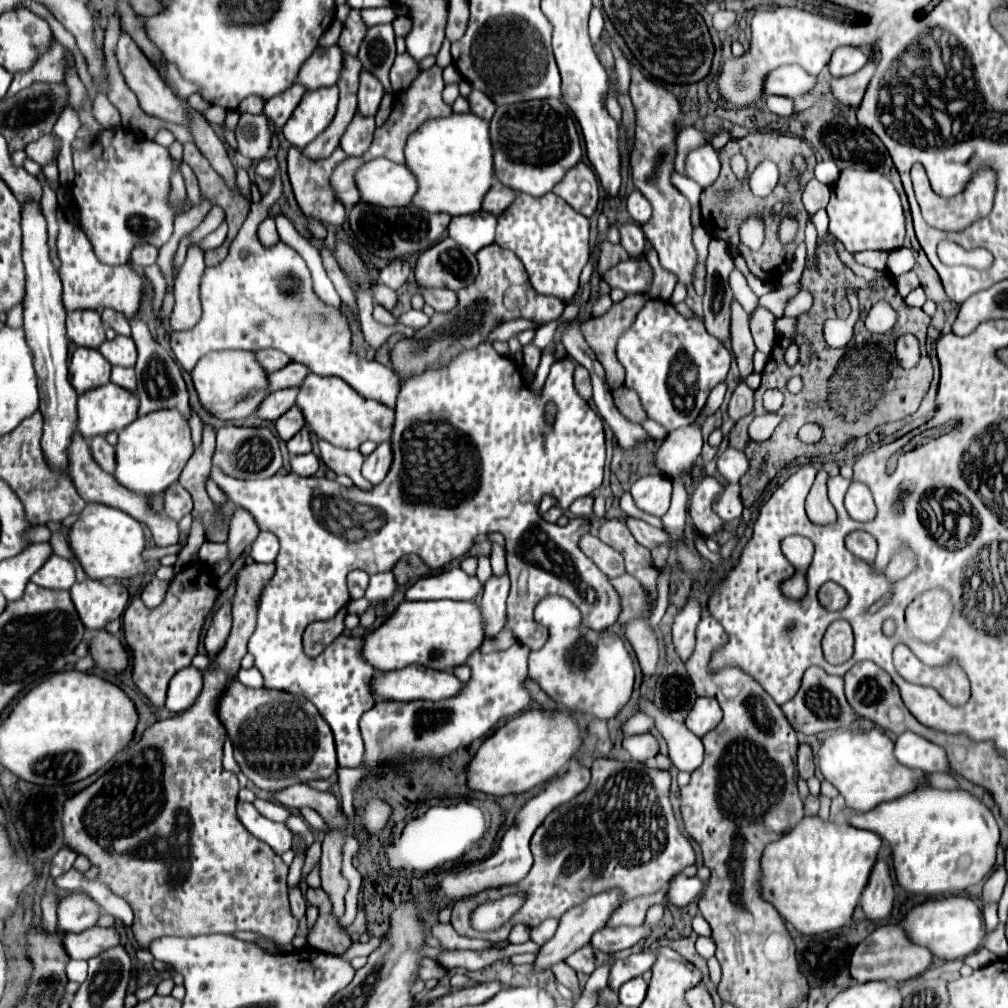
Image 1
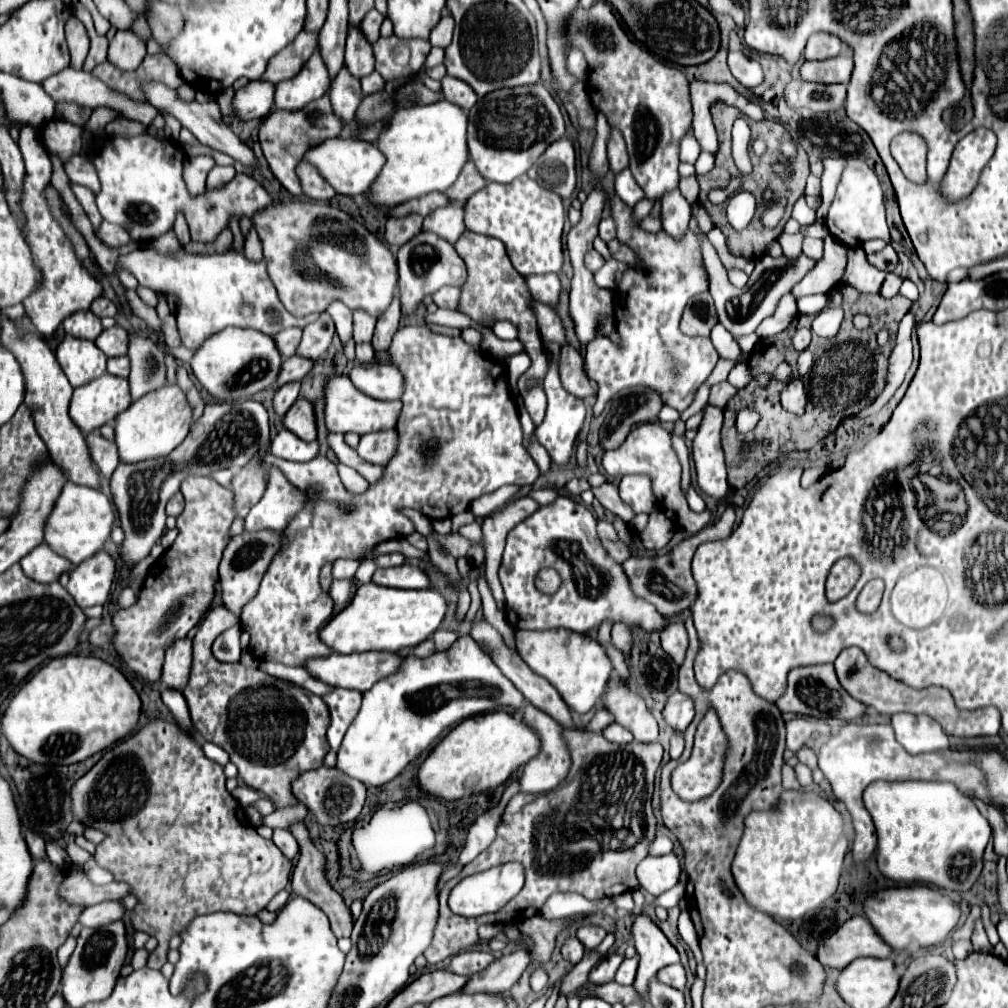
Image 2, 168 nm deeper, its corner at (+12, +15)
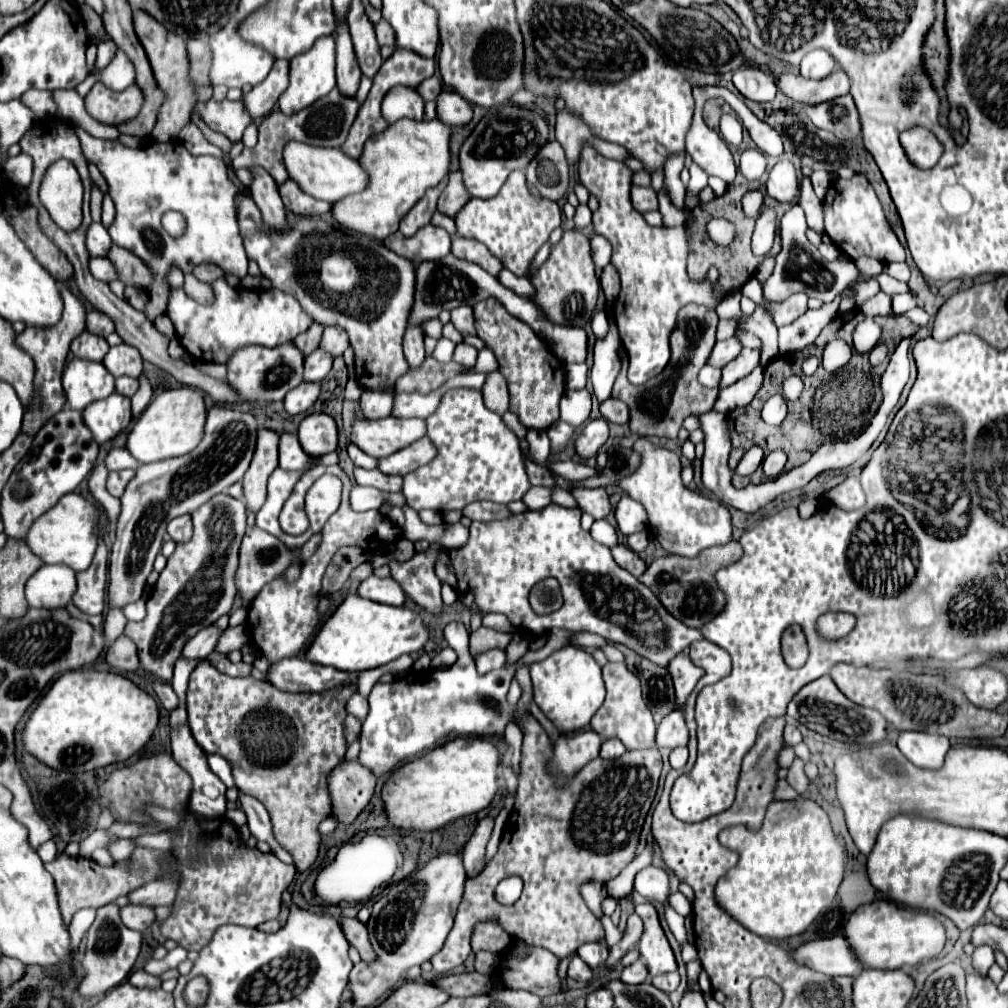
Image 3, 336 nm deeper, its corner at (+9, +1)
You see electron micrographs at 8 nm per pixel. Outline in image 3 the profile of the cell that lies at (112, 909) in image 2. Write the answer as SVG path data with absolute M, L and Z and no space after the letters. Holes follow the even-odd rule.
M127 905L121 907L121 921L125 921L125 927L145 931L153 921L153 909L151 907L139 907L139 905Z

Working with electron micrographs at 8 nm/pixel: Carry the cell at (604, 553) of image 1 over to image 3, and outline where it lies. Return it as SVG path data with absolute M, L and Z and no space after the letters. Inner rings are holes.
M625 545L611 547L611 555L613 555L615 563L619 567L623 567L625 571L629 571L633 577L641 577L643 571L647 569L647 565L643 563L643 559L635 551L631 551L629 547L625 547Z

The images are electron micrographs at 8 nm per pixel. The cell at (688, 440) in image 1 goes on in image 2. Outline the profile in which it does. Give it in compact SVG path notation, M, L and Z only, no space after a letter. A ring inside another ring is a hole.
M642 423L636 429L630 431L628 439L614 451L606 451L602 457L602 467L608 473L608 477L624 477L624 475L646 475L652 481L652 493L656 495L664 515L672 521L674 529L680 533L698 533L704 529L710 521L710 511L704 509L702 513L696 513L688 507L686 497L682 493L682 467L680 461L672 449L670 443L670 425L662 423Z

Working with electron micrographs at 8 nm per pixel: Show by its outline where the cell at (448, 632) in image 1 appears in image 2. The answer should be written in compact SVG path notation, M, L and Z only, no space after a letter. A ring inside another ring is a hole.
M374 583L360 585L350 603L334 615L320 631L320 639L326 641L334 653L362 653L362 651L400 651L414 647L428 639L444 619L446 603L438 591L420 589L404 591L392 587L378 587Z

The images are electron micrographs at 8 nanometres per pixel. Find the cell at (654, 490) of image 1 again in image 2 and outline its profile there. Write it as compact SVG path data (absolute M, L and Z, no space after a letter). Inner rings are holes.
M626 475L622 477L620 485L620 497L624 503L632 507L634 513L650 513L656 507L654 493L650 489L650 479L642 475Z

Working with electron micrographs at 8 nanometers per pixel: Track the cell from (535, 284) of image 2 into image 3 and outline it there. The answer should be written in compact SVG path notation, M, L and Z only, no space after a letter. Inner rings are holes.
M503 269L503 271L499 273L499 281L501 281L501 285L509 287L513 293L517 293L517 295L521 295L521 297L525 297L525 299L533 299L533 295L535 295L535 287L531 285L529 279L517 277L517 275L513 275L513 273L507 271L507 269Z

